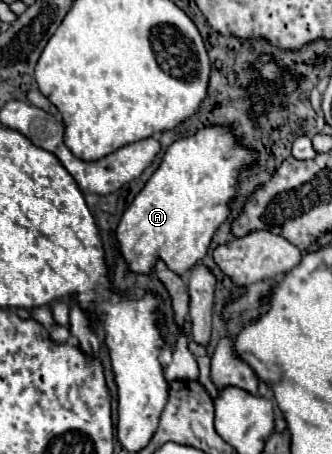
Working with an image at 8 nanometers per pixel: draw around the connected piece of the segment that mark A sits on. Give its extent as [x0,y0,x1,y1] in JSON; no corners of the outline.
[116,126,256,276]

